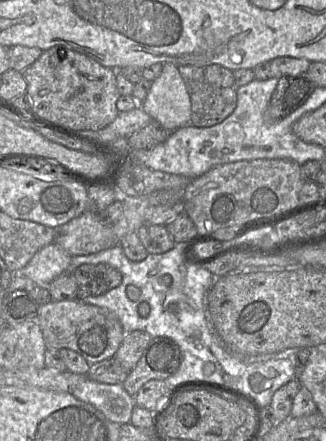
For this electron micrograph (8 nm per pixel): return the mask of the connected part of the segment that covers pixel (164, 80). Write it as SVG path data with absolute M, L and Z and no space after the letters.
M172 63L162 64L161 74L151 83L148 95L142 103L139 103L139 106L151 117L152 121L156 121L166 129L174 131L190 123L191 103L178 68Z

